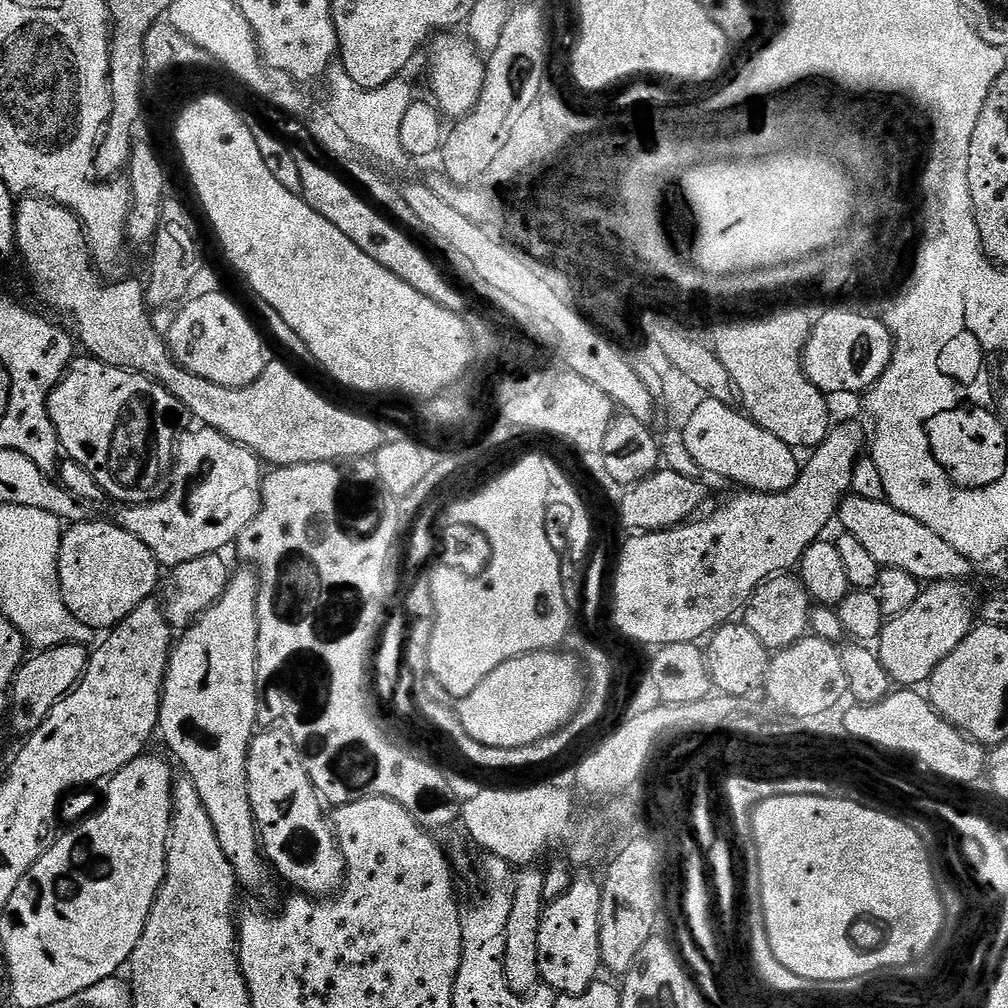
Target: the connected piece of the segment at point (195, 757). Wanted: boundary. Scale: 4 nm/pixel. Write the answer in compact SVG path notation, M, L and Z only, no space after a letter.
M244 570L248 572L236 572L233 571L231 573L228 585L226 586L226 590L222 594L222 598L218 598L218 602L214 602L214 606L210 606L210 610L206 610L203 614L199 616L194 623L189 626L189 628L183 629L182 635L184 636L175 641L174 647L168 658L168 670L164 678L164 690L160 698L160 723L158 725L159 735L164 735L164 744L166 747L172 751L171 759L184 767L183 775L194 784L194 790L198 792L198 798L202 800L202 806L206 806L206 814L210 814L210 822L214 826L214 834L218 838L218 846L222 846L222 854L226 854L226 858L230 862L230 866L234 870L234 874L236 875L236 883L239 885L241 889L249 888L252 892L257 892L260 896L268 896L272 892L272 880L274 881L274 872L270 867L267 860L264 858L264 853L260 846L260 837L256 830L256 819L254 818L254 814L252 813L252 807L250 806L250 794L248 793L248 775L246 774L246 762L248 761L248 747L250 746L250 742L252 741L254 733L257 731L258 725L256 725L256 715L259 717L261 715L262 709L260 706L260 694L256 691L256 599L258 598L258 590L260 589L260 582L257 576L257 573L252 570Z

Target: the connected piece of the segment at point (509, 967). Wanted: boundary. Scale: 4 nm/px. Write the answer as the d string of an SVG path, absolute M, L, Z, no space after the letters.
M524 866L513 875L511 881L512 901L510 902L510 918L506 922L504 973L510 990L527 994L541 983L538 970L538 930L546 907L543 898L544 872L536 866Z

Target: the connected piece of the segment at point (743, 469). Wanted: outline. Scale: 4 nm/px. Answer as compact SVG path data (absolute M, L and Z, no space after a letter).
M714 399L698 404L683 421L684 448L688 456L704 472L721 476L749 492L785 492L800 477L801 461L782 438L774 438L770 430L762 430L743 411Z

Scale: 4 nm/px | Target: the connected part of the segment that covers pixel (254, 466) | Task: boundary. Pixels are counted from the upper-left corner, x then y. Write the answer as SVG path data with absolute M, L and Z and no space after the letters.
M203 426L197 427L197 432L185 431L179 437L178 443L174 449L174 463L171 465L172 485L168 488L168 493L164 497L153 499L151 504L130 504L121 507L120 513L114 516L115 523L125 528L130 534L134 534L134 538L138 538L142 542L146 542L146 546L150 546L150 554L154 554L154 558L165 569L171 570L176 568L182 562L190 562L190 558L202 558L202 554L210 554L211 552L223 553L224 547L231 545L241 534L242 530L246 530L246 526L255 518L256 512L260 509L260 482L262 479L262 461L248 448L243 448L240 444L235 444L230 438L223 436L221 432L215 432L212 428Z

